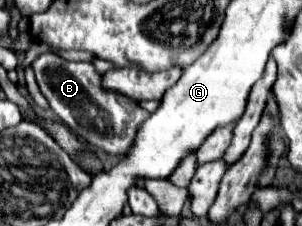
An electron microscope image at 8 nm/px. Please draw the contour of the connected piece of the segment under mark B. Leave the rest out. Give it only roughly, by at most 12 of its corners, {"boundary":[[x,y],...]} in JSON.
{"boundary":[[47,51],[31,69],[83,141],[127,155],[149,113],[93,63]]}

